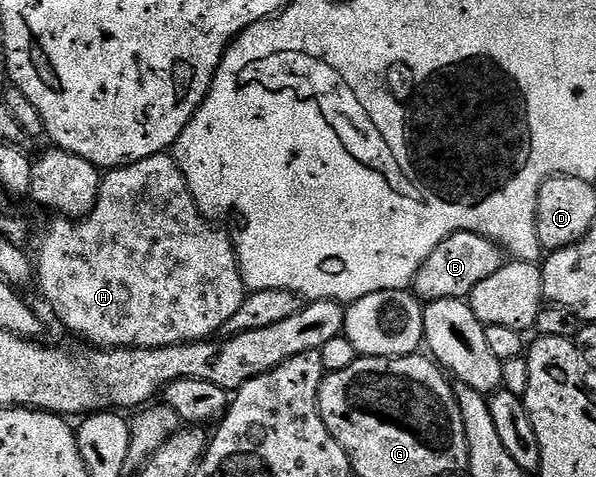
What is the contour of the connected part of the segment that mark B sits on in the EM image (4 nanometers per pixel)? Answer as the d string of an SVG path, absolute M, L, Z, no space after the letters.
M456 232L451 234L419 266L417 276L413 280L411 288L418 300L428 302L431 300L465 300L495 270L499 270L507 263L506 253L500 243L489 240L486 236L481 236L477 232Z

